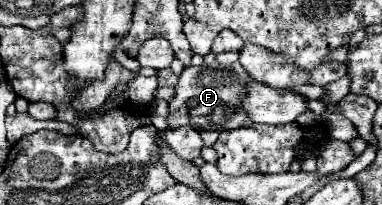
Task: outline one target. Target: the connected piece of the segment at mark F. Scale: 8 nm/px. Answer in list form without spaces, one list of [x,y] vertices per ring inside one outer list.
[[[232,63],[230,67],[210,69],[210,67],[186,67],[178,79],[174,99],[168,101],[168,127],[178,129],[184,125],[194,127],[206,147],[212,147],[218,135],[226,129],[242,127],[248,119],[248,113],[240,109],[240,85],[244,81],[252,81],[240,63]]]

